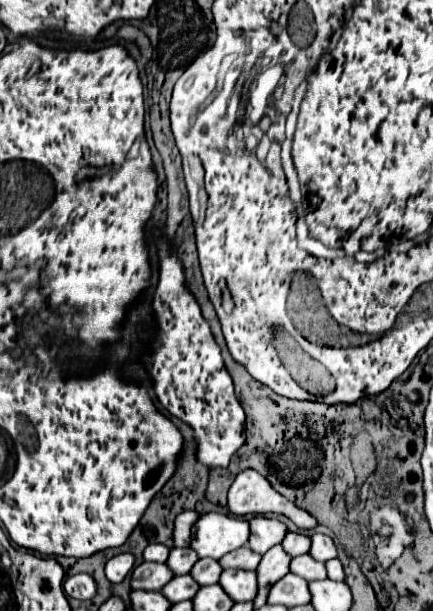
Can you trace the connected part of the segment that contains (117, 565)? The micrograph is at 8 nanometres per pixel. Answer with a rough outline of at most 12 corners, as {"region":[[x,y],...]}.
{"region":[[120,553],[106,561],[104,573],[120,583],[134,567],[134,555]]}

